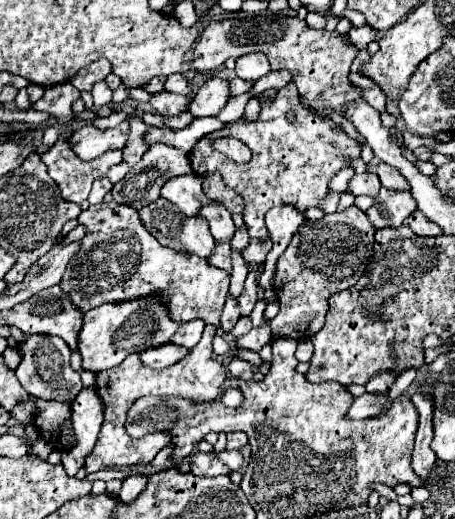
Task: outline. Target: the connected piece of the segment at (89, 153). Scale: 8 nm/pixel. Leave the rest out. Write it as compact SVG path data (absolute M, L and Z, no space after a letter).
M128 121L120 123L114 129L104 129L104 131L96 129L94 125L84 125L72 133L70 145L80 159L90 161L106 153L108 149L124 149L128 139L128 129L130 129Z

